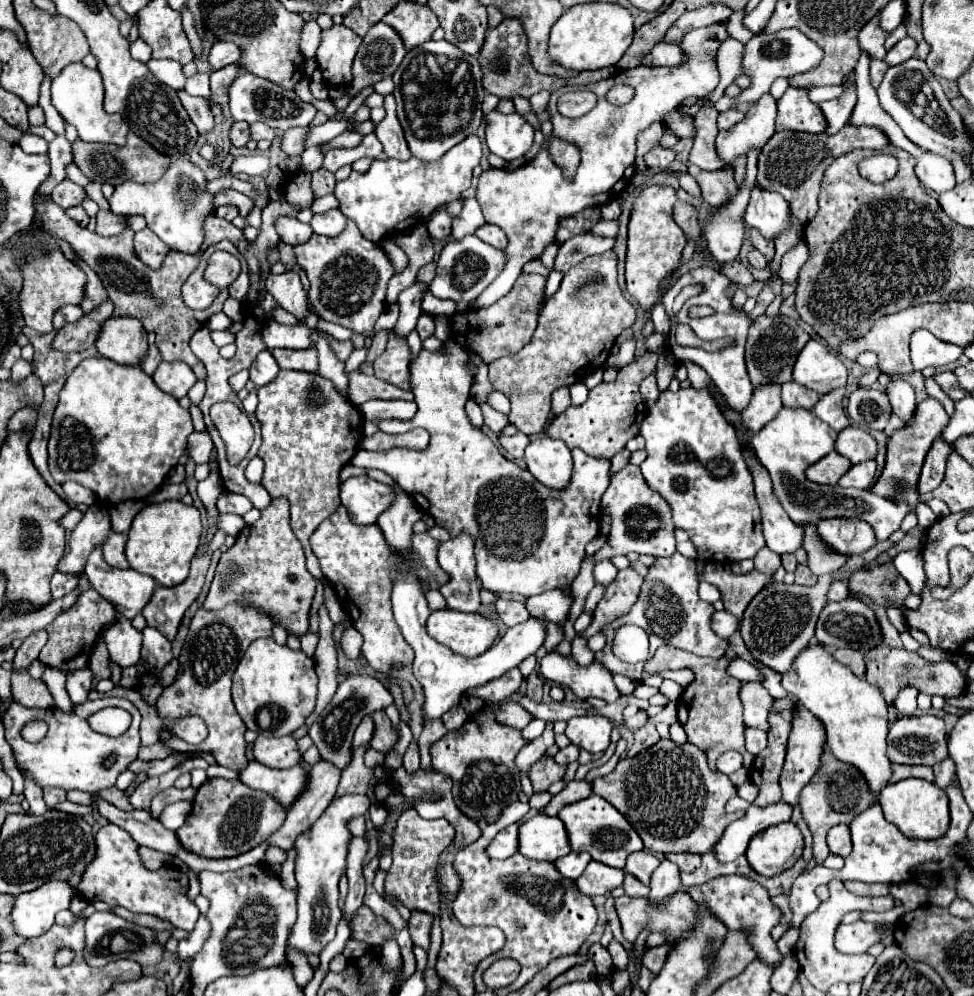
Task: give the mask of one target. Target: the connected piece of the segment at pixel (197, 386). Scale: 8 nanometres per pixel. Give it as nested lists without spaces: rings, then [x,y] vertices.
[[[197,380],[193,387],[189,390],[187,396],[190,398],[191,402],[195,405],[199,405],[202,401],[203,396],[206,391],[205,381]]]

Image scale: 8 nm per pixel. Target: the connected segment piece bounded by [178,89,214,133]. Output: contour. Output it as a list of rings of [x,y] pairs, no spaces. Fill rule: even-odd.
[[[184,89],[178,91],[178,97],[186,109],[186,113],[190,115],[192,123],[198,127],[200,133],[206,133],[214,127],[214,117],[210,113],[210,101],[204,97],[192,97],[188,95]]]

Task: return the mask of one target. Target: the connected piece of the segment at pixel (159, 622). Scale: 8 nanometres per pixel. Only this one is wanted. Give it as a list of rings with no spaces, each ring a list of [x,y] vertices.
[[[218,531],[218,533],[214,535],[214,541],[212,541],[212,545],[210,545],[208,553],[206,553],[204,557],[194,557],[194,559],[192,559],[190,575],[188,575],[188,579],[186,579],[184,583],[180,583],[180,585],[176,585],[176,587],[170,587],[170,589],[166,589],[166,587],[156,587],[156,591],[154,591],[154,595],[152,595],[152,599],[148,601],[148,605],[146,605],[146,607],[144,607],[144,611],[142,611],[142,615],[146,617],[148,627],[154,627],[154,629],[162,631],[162,635],[166,635],[166,639],[170,639],[170,641],[176,637],[178,625],[180,625],[180,621],[182,621],[182,617],[184,617],[184,611],[190,607],[190,603],[194,603],[194,601],[196,601],[196,597],[198,597],[198,595],[200,595],[200,591],[202,591],[204,577],[206,577],[208,563],[210,563],[210,555],[212,555],[212,551],[214,551],[214,549],[218,549],[220,545],[224,545],[226,535],[228,535],[226,531]]]

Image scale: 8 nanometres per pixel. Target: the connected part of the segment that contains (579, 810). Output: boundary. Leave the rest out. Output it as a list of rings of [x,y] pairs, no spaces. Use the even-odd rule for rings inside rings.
[[[590,795],[578,803],[572,803],[572,805],[564,807],[558,815],[568,829],[572,849],[586,851],[592,855],[594,861],[600,861],[604,865],[624,869],[626,857],[634,851],[644,849],[638,833],[624,819],[624,815],[620,815],[620,811],[616,811],[612,805],[608,805],[608,801],[604,801],[600,795]]]

